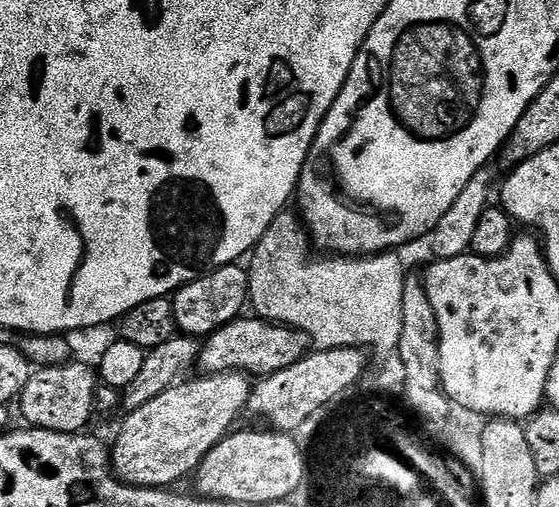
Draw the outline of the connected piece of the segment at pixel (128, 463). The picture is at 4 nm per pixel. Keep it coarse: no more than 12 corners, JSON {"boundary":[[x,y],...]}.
{"boundary":[[240,370],[197,377],[125,415],[128,486],[189,479],[250,399]]}

